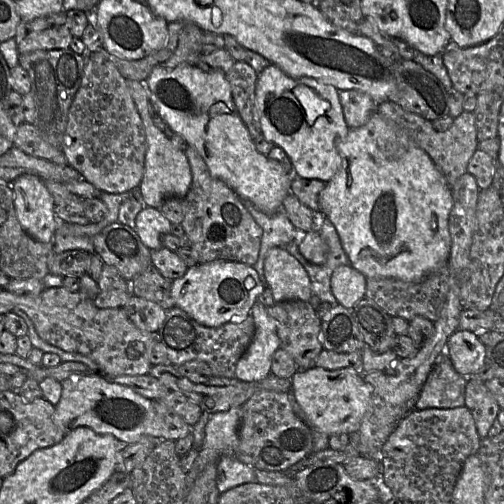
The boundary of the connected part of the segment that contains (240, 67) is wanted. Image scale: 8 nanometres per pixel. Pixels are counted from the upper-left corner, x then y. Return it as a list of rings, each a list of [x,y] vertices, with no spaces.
[[[236,61],[226,72],[232,98],[252,139],[262,134],[255,91],[258,74],[245,61]]]

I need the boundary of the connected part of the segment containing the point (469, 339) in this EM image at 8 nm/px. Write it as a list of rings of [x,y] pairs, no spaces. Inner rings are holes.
[[[460,329],[449,337],[445,353],[455,371],[462,376],[479,372],[487,357],[486,346],[475,333]]]

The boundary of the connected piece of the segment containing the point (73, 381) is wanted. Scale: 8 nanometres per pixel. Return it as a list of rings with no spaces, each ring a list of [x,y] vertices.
[[[72,375],[61,383],[62,393],[53,421],[64,435],[84,426],[97,434],[111,435],[123,443],[133,444],[144,436],[177,441],[191,433],[192,427],[159,400],[147,399],[103,375]]]

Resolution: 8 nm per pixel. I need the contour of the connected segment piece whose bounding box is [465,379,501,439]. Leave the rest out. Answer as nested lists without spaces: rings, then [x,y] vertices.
[[[477,379],[467,380],[465,406],[474,418],[480,438],[484,439],[501,409],[485,382]]]

